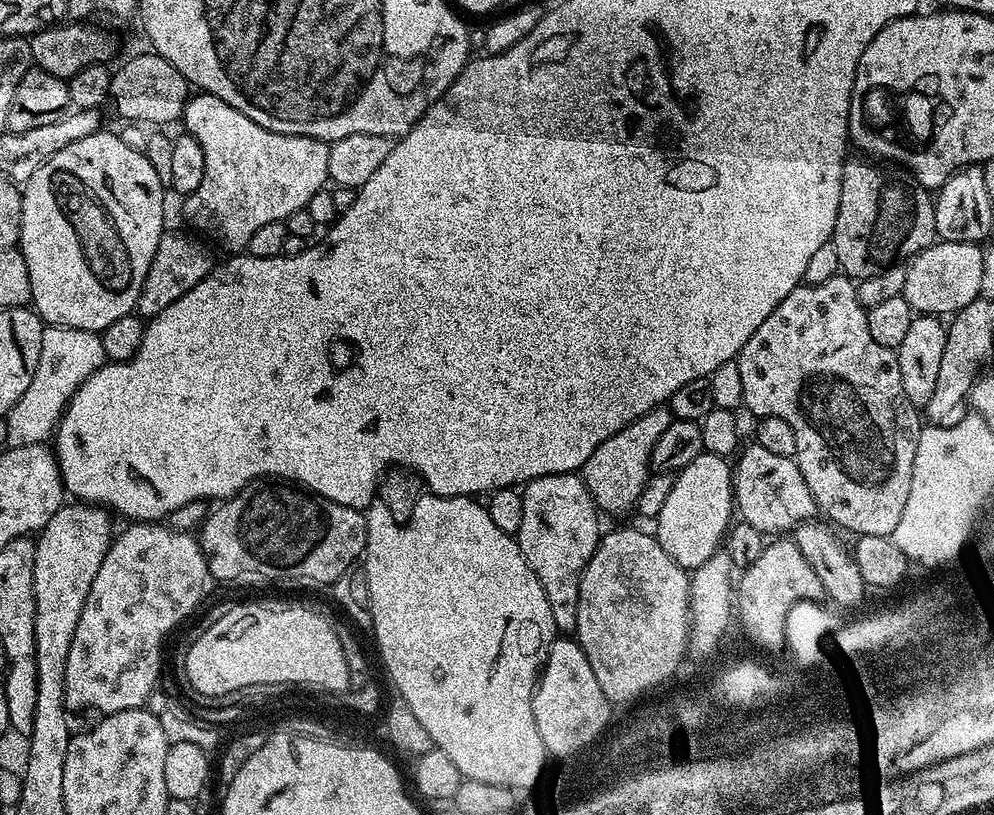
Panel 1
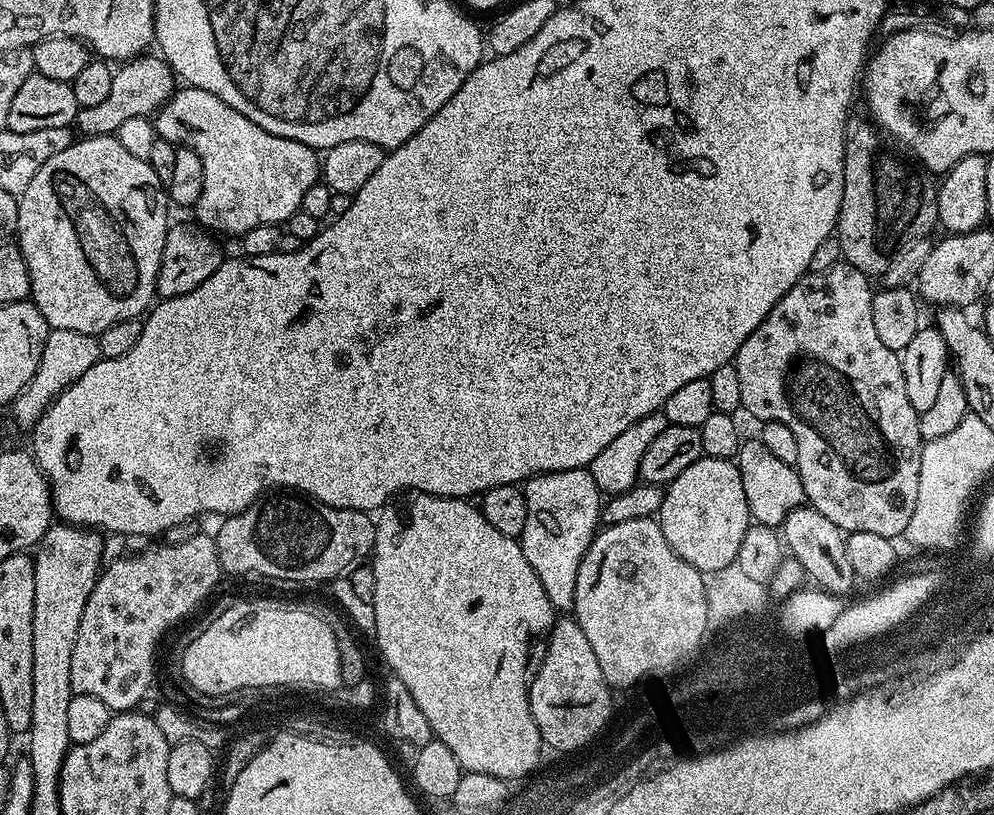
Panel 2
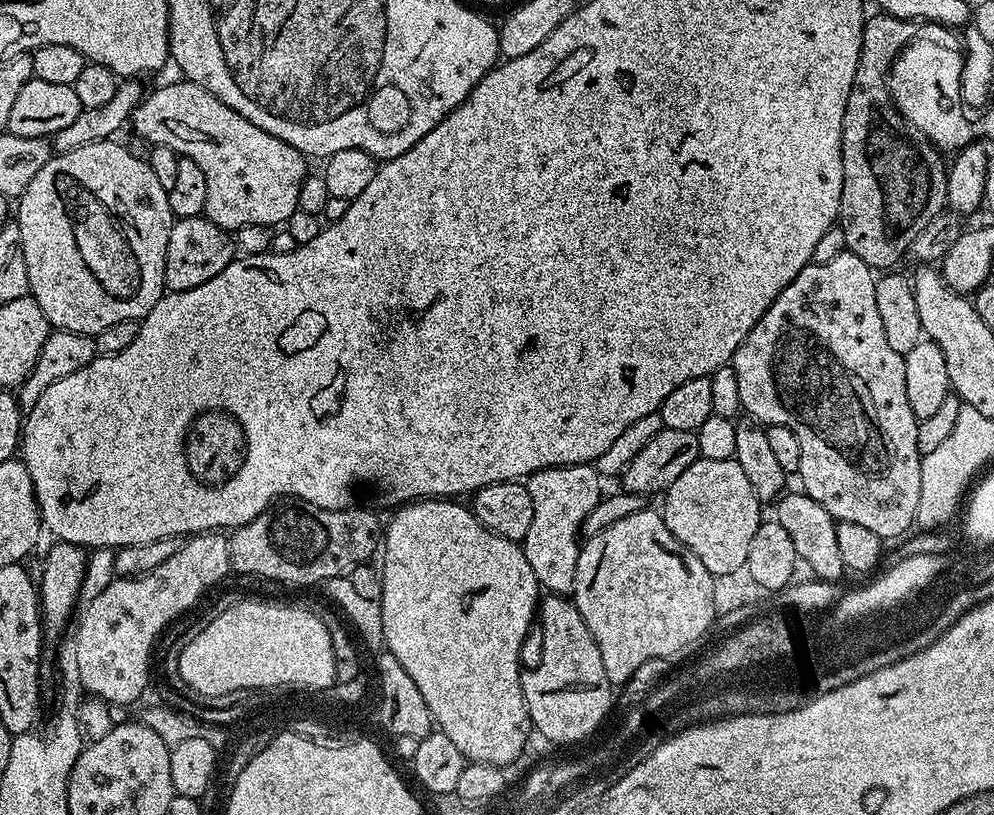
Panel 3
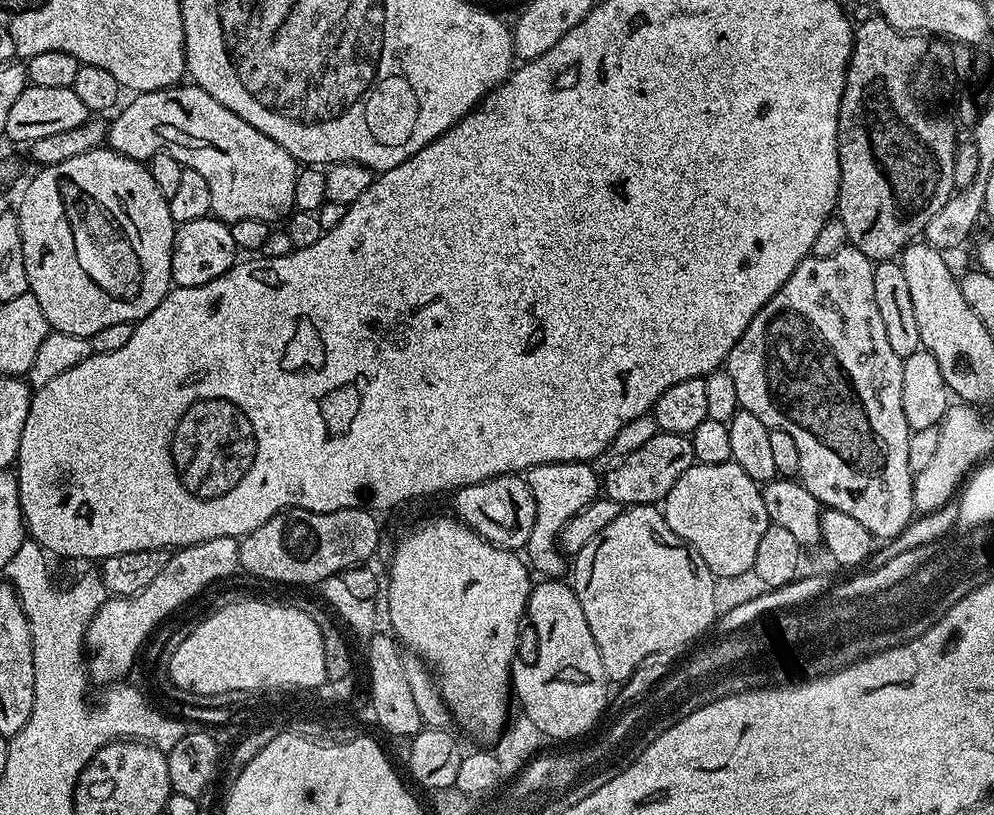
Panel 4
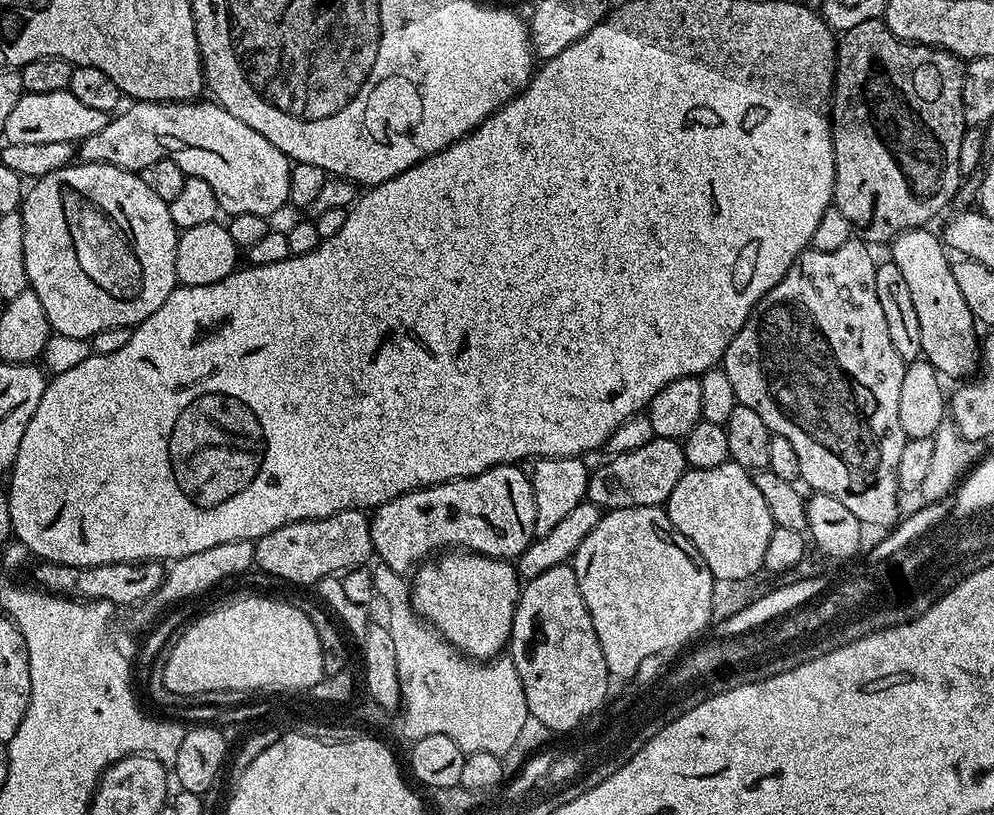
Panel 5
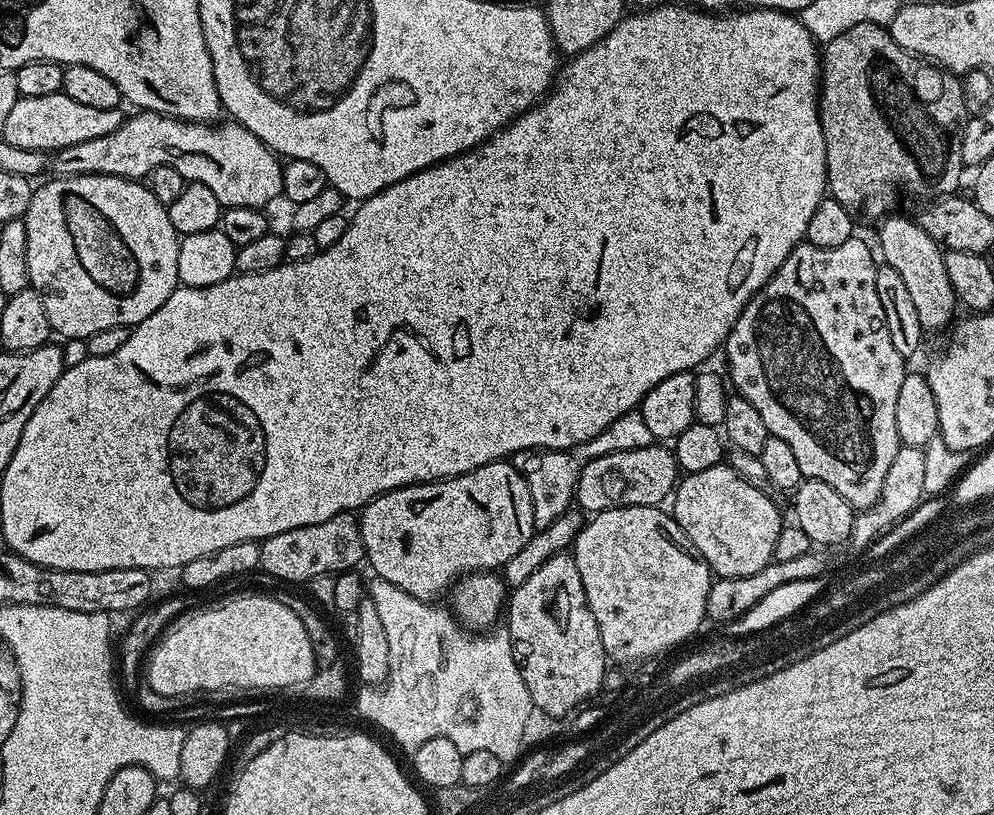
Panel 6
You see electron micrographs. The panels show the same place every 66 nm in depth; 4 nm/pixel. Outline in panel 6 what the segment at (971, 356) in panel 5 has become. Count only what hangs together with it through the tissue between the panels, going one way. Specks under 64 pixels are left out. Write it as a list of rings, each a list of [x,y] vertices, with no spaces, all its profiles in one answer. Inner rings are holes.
[[[889,215],[879,221],[879,255],[883,263],[898,270],[898,275],[902,277],[902,282],[906,285],[910,298],[918,310],[918,322],[925,333],[940,332],[953,323],[952,315],[955,314],[956,308],[958,309],[956,295],[946,274],[945,249],[941,248],[934,238],[930,238],[930,234],[926,234],[926,230],[922,230],[922,226],[915,219],[907,220],[904,216],[896,215]]]

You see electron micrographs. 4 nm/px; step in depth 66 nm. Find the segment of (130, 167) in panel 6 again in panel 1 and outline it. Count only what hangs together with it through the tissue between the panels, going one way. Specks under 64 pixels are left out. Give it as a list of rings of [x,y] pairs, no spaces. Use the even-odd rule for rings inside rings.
[[[207,94],[193,95],[184,108],[183,124],[183,131],[193,136],[198,146],[202,146],[202,154],[206,154],[202,186],[183,197],[184,216],[197,228],[195,231],[201,237],[209,236],[222,247],[232,248],[228,250],[247,249],[250,234],[254,234],[254,230],[266,226],[266,222],[285,221],[295,211],[307,209],[310,198],[314,198],[314,194],[318,194],[329,183],[330,154],[325,141],[266,130],[258,126],[258,122],[246,118],[246,114],[234,110],[234,106],[222,102],[222,98]]]

